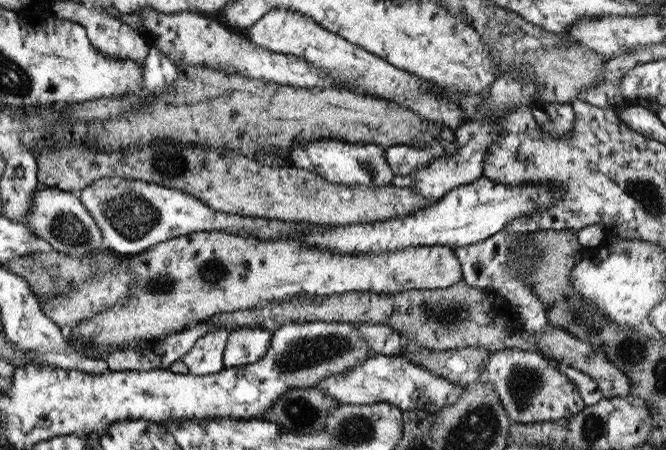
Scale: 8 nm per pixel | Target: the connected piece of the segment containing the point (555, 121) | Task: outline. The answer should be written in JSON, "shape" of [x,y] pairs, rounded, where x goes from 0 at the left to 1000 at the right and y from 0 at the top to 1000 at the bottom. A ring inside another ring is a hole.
{"shape":[[[806,227],[800,236],[800,260],[806,276],[820,280],[830,298],[857,293],[863,278],[866,236],[847,229]]]}

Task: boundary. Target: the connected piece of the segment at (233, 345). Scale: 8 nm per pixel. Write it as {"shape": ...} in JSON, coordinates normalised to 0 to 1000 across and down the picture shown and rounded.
{"shape":[[[351,729],[336,771],[335,807],[338,818],[387,804],[398,791],[407,753],[408,738],[390,729]]]}

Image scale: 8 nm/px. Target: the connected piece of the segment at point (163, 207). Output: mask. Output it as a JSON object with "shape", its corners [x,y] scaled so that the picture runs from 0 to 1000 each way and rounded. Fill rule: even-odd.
{"shape":[[[153,393],[116,427],[123,453],[141,482],[155,520],[158,551],[180,569],[204,569],[221,551],[248,533],[279,524],[287,516],[327,513],[360,522],[380,520],[402,536],[408,524],[429,516],[461,516],[473,500],[456,491],[425,491],[383,480],[342,476],[306,453],[281,427],[228,404],[195,400],[186,393]]]}

